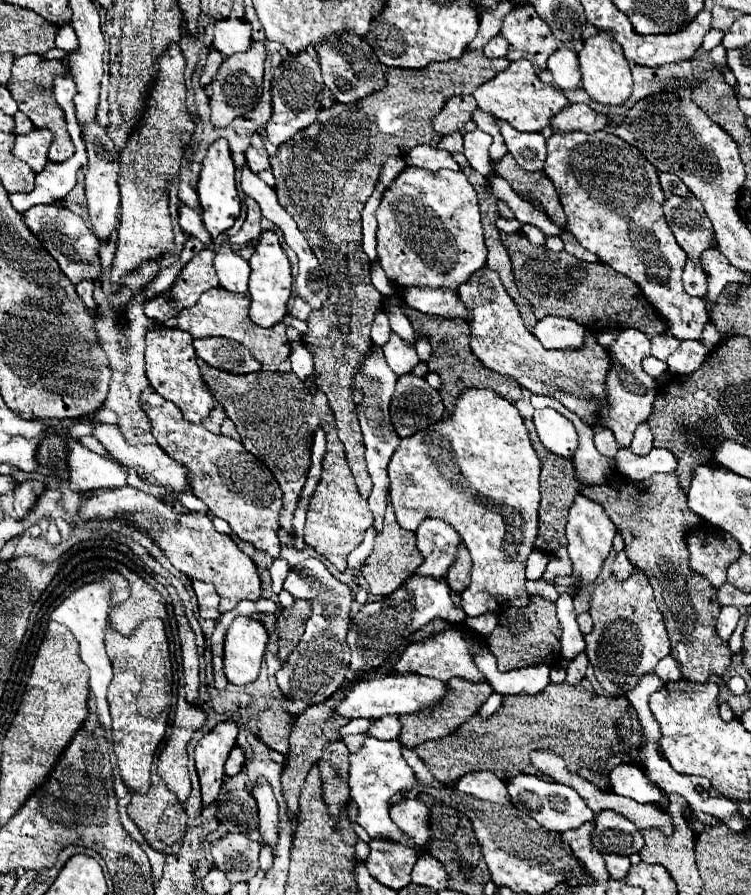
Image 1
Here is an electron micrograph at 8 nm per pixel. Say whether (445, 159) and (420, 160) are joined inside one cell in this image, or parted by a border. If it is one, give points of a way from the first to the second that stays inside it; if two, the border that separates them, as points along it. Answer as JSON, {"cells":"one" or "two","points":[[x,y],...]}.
{"cells":"one","points":[[432,157]]}

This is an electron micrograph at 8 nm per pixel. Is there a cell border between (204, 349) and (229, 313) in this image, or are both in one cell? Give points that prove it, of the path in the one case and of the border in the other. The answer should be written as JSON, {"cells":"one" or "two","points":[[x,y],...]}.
{"cells":"two","points":[[194,339],[223,337],[235,340],[235,342],[239,342],[239,344],[247,348],[251,356],[262,365]]}

